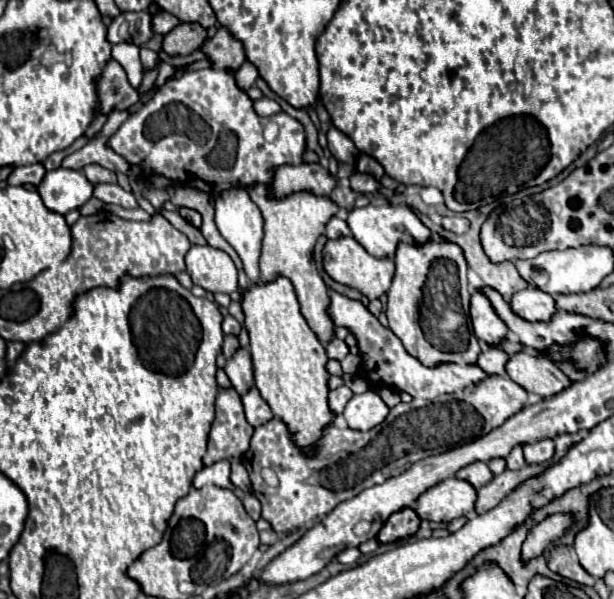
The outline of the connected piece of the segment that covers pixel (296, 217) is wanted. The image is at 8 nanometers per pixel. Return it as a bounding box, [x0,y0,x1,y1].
[248,184,340,342]

